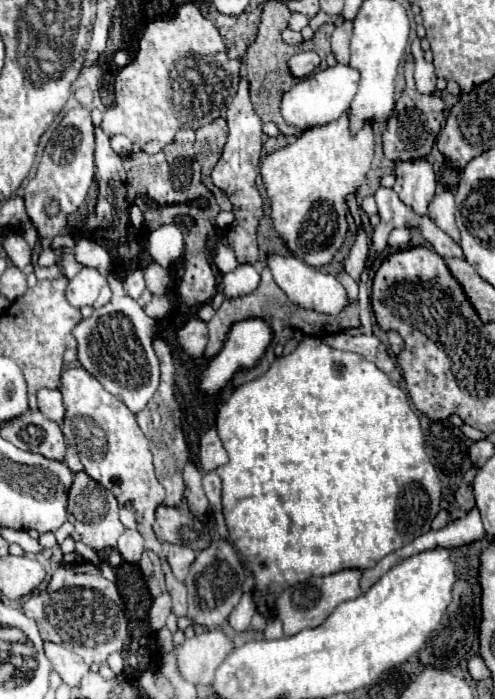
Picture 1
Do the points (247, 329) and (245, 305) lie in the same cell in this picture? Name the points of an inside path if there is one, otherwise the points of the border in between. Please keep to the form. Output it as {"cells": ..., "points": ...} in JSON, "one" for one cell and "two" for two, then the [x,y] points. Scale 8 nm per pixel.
{"cells":"two","points":[[217,355],[223,348],[223,343],[228,337],[231,327],[236,322],[247,319],[262,319],[271,326],[275,335]]}

